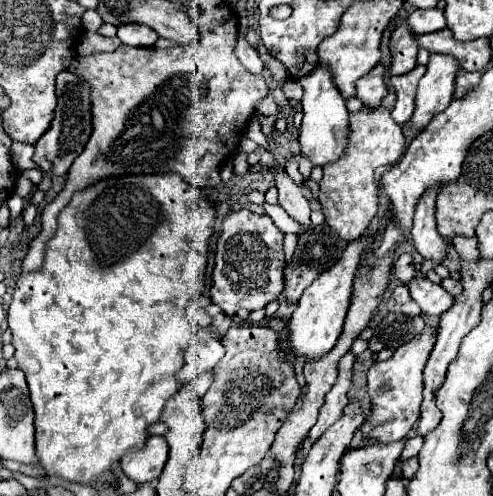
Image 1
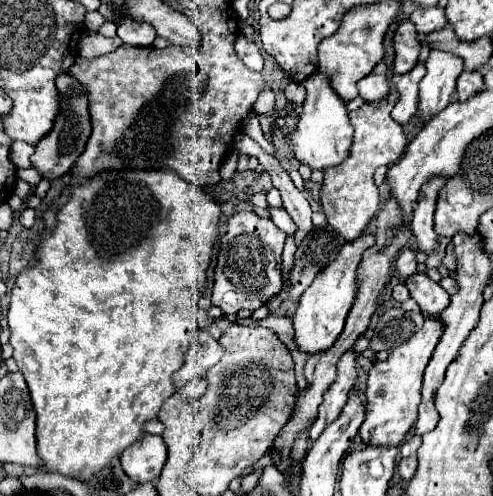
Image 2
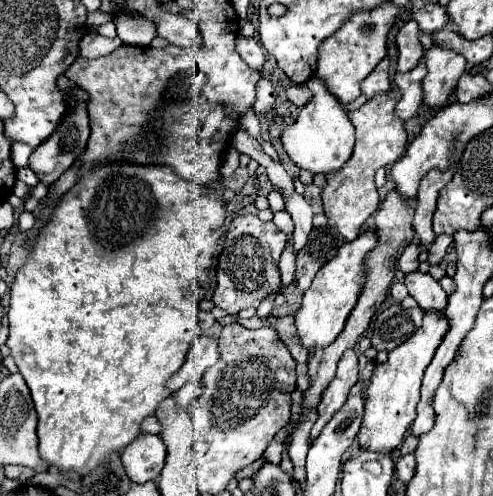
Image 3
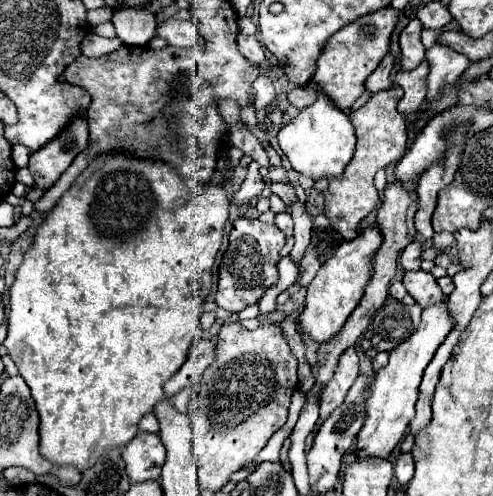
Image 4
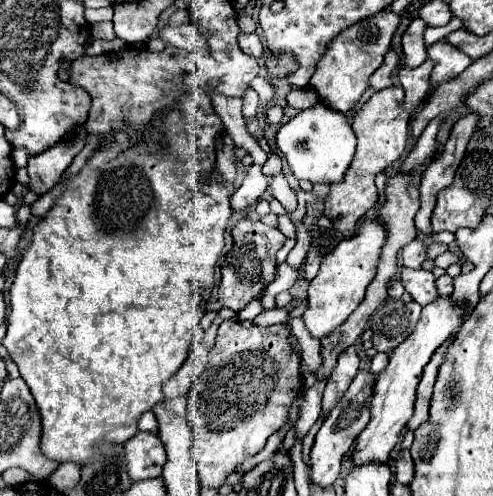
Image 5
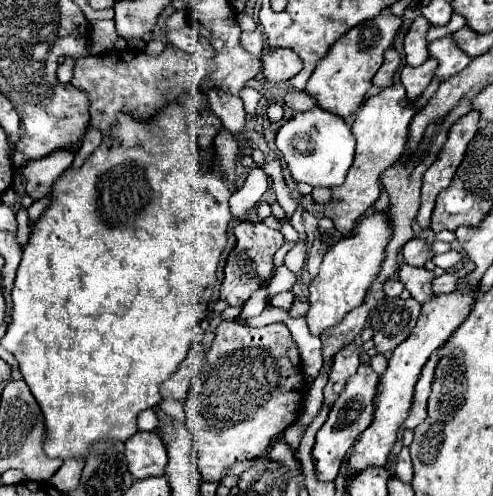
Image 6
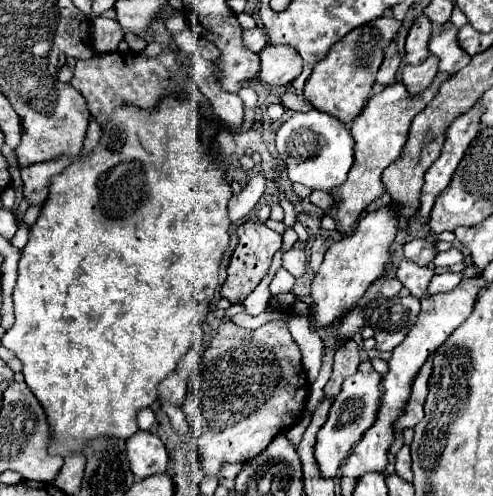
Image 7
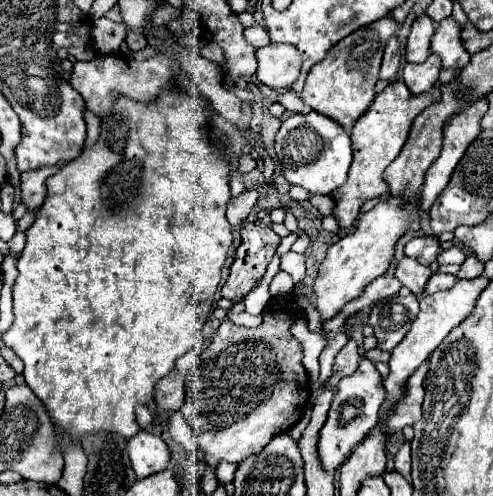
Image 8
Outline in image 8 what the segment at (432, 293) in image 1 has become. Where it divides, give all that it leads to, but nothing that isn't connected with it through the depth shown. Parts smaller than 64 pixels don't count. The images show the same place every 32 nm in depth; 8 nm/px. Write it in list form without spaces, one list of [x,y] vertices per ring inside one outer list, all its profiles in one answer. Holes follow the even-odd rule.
[[[404,256],[396,266],[396,278],[402,282],[402,286],[410,288],[412,294],[422,294],[428,278],[432,276],[430,268]]]

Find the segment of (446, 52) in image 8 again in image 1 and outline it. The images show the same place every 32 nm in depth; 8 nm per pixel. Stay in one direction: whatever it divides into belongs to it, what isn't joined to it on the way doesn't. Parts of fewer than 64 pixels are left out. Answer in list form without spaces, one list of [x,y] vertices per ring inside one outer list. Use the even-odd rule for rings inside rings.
[[[436,52],[430,54],[426,68],[428,70],[418,84],[416,112],[410,120],[410,124],[418,130],[426,128],[426,124],[452,102],[454,80],[456,74],[462,70],[456,58],[436,54]]]

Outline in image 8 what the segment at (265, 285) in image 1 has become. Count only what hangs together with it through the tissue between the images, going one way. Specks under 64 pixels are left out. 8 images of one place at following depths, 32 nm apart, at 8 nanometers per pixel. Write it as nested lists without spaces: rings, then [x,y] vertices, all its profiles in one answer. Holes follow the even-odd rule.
[[[254,222],[244,224],[240,232],[242,244],[236,250],[230,276],[222,286],[222,296],[230,298],[232,302],[240,302],[252,290],[254,282],[264,276],[266,266],[280,244],[280,236],[274,230],[262,228]]]

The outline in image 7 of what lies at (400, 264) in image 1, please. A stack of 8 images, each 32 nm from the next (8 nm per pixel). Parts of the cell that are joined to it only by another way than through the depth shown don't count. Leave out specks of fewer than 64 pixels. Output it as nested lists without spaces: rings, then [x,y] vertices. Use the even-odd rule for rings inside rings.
[[[414,238],[404,244],[404,256],[420,266],[428,266],[436,258],[436,242],[430,238]]]

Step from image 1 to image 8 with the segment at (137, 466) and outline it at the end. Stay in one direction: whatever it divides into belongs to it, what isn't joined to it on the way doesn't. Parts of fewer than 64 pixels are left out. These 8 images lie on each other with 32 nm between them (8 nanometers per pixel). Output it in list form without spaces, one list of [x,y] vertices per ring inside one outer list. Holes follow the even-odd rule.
[[[140,430],[128,440],[128,456],[138,478],[162,472],[170,462],[170,448],[160,436],[154,436],[146,430]]]

